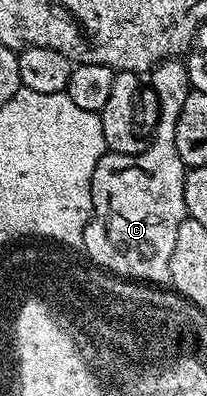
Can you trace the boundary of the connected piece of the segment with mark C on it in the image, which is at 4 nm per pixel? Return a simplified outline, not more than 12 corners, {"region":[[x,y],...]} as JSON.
{"region":[[181,57],[149,71],[158,127],[102,155],[84,253],[143,284],[170,281],[188,217],[176,120]]}

